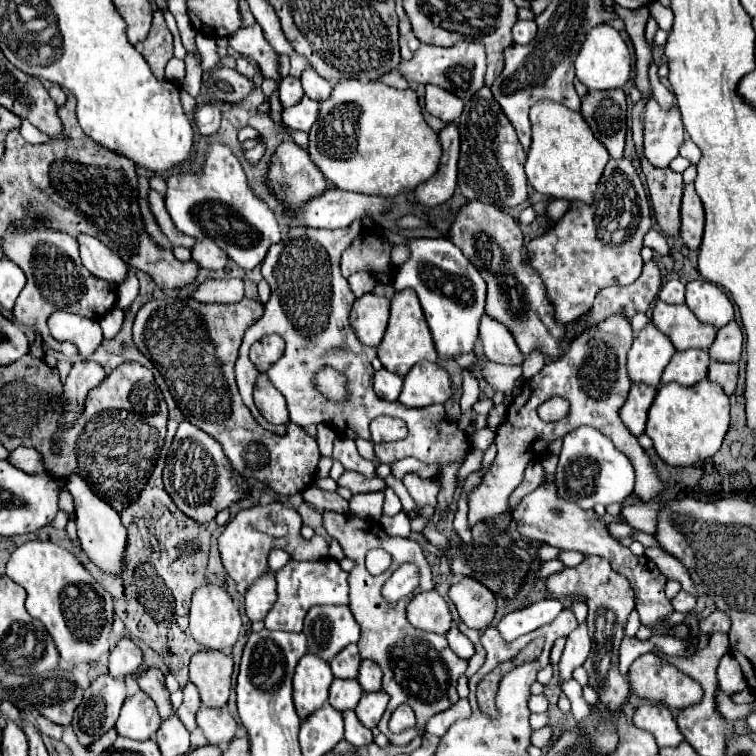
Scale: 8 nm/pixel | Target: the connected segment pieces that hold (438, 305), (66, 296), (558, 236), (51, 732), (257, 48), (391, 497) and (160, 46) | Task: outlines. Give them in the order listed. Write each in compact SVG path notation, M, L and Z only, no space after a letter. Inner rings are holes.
M407 239L407 243L411 247L411 257L407 263L401 265L401 271L395 269L393 287L397 291L411 287L419 295L419 301L421 301L421 307L425 311L439 359L455 359L461 353L473 353L475 343L479 339L479 321L485 313L487 285L485 285L483 277L471 265L471 261L461 253L461 249L457 245L453 245L449 239Z
M17 221L5 233L3 251L27 275L27 285L23 287L19 299L15 301L13 309L15 317L21 323L37 329L43 341L55 351L61 351L61 343L53 339L47 329L47 319L51 313L63 309L89 319L99 319L117 303L117 287L111 281L93 277L81 265L77 241L71 239L67 233L59 233L55 229L37 229L37 227L25 229L25 225Z
M631 157L611 159L599 179L593 203L585 205L577 201L575 205L571 205L571 209L565 213L563 219L559 219L547 233L543 233L541 237L529 243L531 265L539 271L547 287L547 295L551 303L555 305L555 317L559 323L571 323L579 319L583 313L587 313L593 305L595 295L603 287L631 285L633 281L637 281L643 269L643 259L641 259L643 237L649 229L651 229L651 205L633 159Z
M39 717L37 721L39 721L39 733L43 733L43 735L47 735L51 739L61 739L61 735L63 735L61 725L57 725L57 723L53 723L53 721L45 719L45 717Z
M259 23L249 25L249 27L241 27L237 29L237 33L233 33L229 37L229 45L241 53L247 55L251 59L257 61L259 71L265 79L271 79L275 83L281 81L281 73L279 73L279 53L267 43L263 29Z
M387 487L387 489L385 489L385 505L383 505L383 515L393 517L393 515L397 515L399 511L403 511L401 501L399 501L399 497L395 495L395 491L393 491L391 487Z
M157 11L153 15L149 39L141 41L141 45L135 45L135 49L145 57L153 75L157 79L165 79L165 65L173 57L173 35Z

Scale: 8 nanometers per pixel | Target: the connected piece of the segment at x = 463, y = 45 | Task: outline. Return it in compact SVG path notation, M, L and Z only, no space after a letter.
M461 41L453 47L437 47L437 45L427 45L421 43L421 47L413 53L409 61L401 61L397 71L407 79L415 81L421 85L437 85L447 89L449 93L469 99L473 93L477 93L483 87L483 77L485 77L485 49L481 45L473 45L467 41Z

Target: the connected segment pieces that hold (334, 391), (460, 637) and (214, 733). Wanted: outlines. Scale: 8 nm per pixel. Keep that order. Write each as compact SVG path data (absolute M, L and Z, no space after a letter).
M329 367L321 369L321 373L317 373L317 385L333 401L339 401L339 399L347 397L345 377L341 377L335 369L329 369Z
M453 625L447 633L447 641L449 641L449 647L461 657L461 659L471 659L473 653L475 653L475 647L473 643L457 629L457 625Z
M203 705L197 713L197 725L203 729L211 745L227 745L237 733L237 721L231 717L227 707L211 709Z

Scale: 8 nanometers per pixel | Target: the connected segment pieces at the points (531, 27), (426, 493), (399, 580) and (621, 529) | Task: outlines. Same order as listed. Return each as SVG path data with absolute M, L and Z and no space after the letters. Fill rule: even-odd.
M517 21L517 23L513 25L513 39L515 39L515 43L519 43L519 45L531 43L531 41L535 39L535 35L537 35L537 25L535 25L535 21Z
M407 473L407 475L403 477L403 485L407 487L409 495L413 497L413 501L415 501L419 507L425 507L425 505L435 507L435 505L437 505L437 493L439 493L439 489L441 489L439 479L421 479L421 477L415 475L415 473Z
M403 563L383 585L382 595L387 603L397 603L411 595L419 585L419 569L415 563Z
M614 521L608 526L610 536L616 541L632 535L633 528L627 522Z

